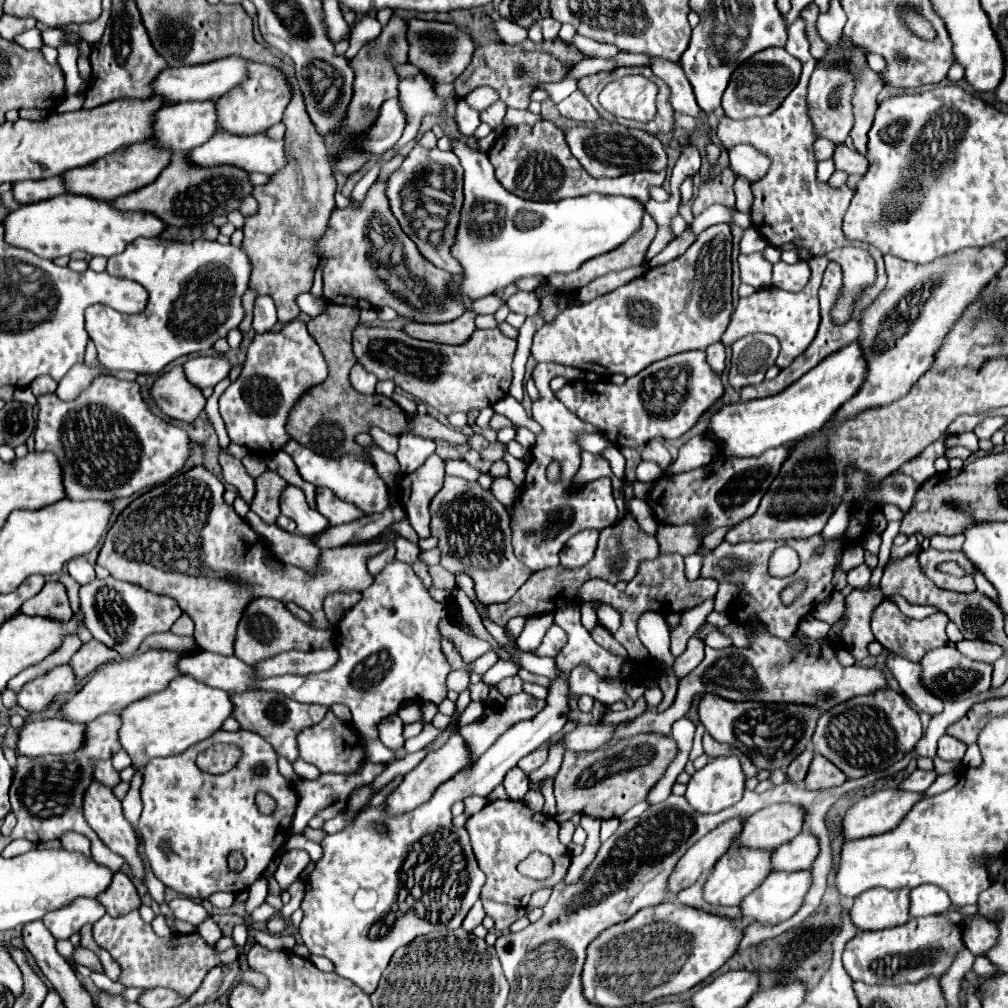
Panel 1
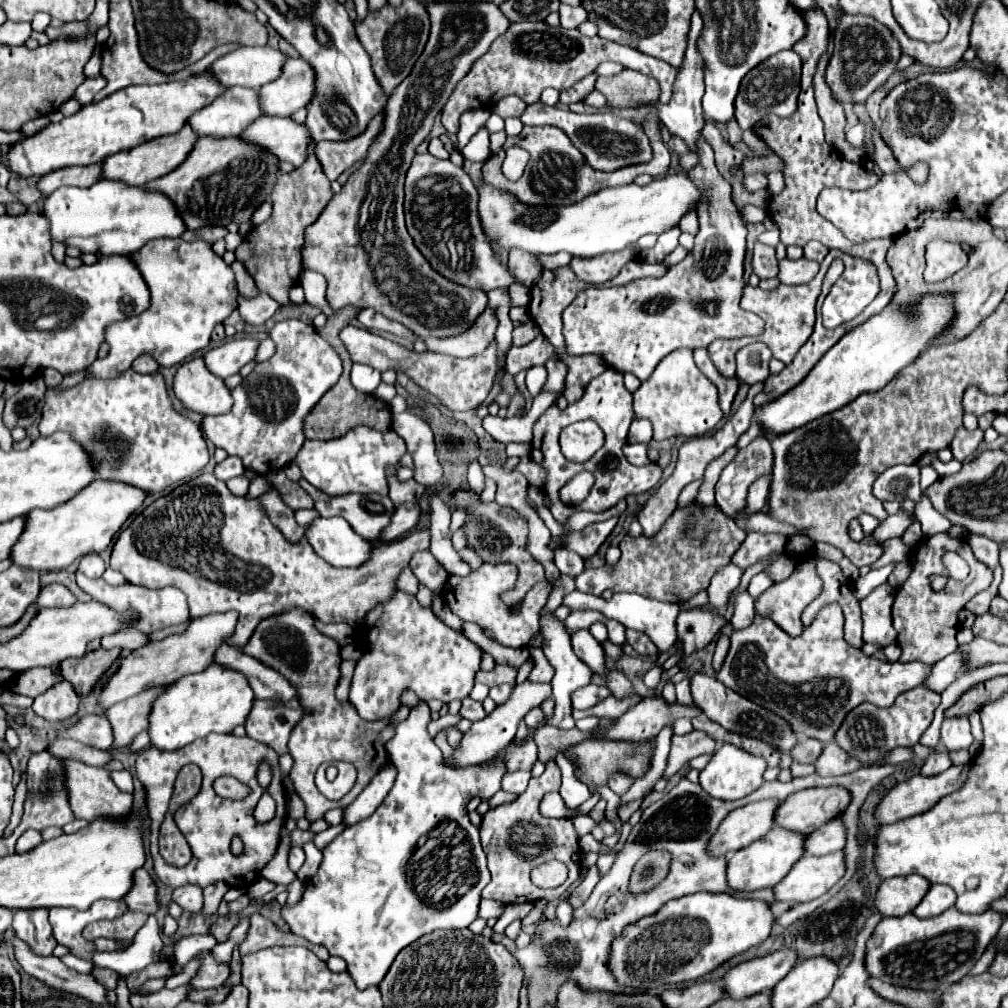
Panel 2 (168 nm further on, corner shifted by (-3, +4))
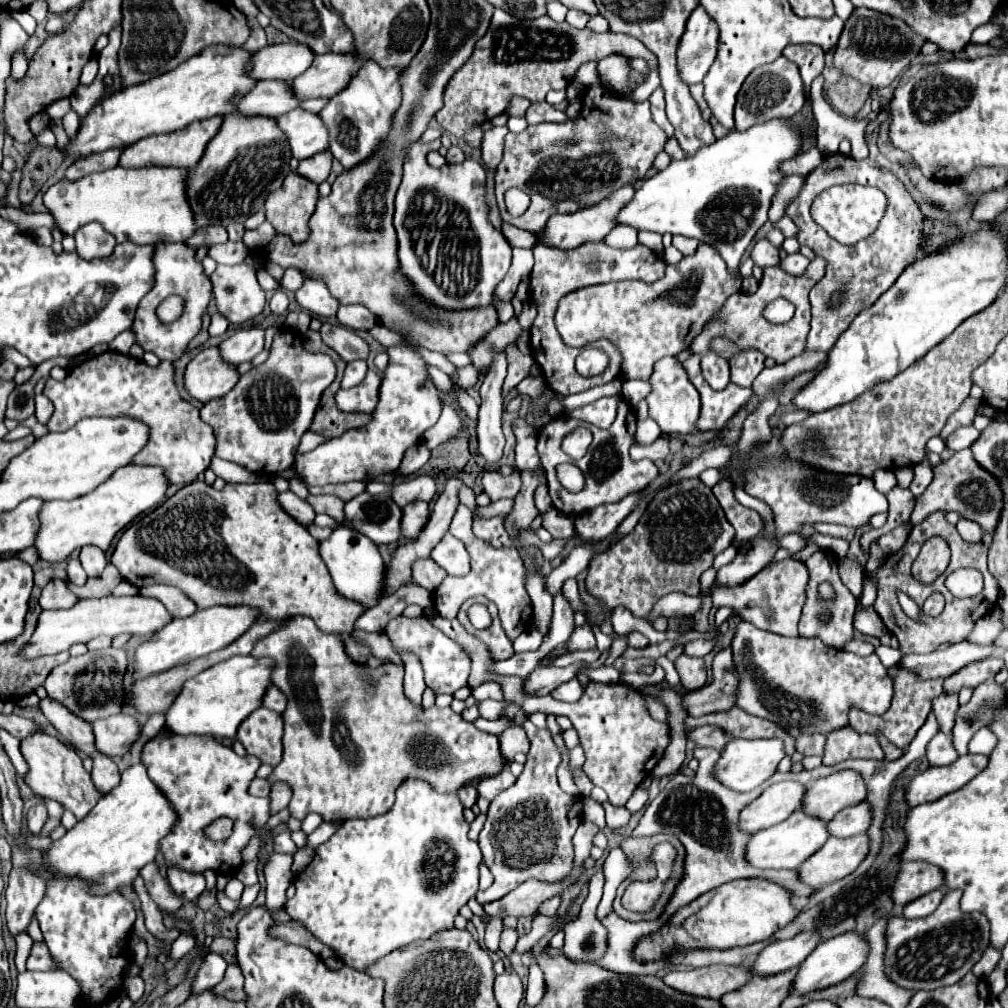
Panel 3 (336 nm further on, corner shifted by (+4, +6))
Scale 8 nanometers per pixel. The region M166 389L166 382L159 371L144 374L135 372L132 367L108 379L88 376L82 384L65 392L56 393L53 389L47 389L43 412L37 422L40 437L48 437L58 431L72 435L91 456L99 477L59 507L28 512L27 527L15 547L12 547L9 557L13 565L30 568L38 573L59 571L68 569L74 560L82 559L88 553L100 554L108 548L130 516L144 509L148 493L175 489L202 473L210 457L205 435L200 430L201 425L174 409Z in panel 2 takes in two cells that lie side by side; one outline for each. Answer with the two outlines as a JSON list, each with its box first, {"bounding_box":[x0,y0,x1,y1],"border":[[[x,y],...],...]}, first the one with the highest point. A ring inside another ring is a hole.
[{"bounding_box":[37,367,210,493],"border":[[[132,367],[108,379],[88,376],[82,384],[65,392],[47,389],[43,412],[37,422],[40,437],[48,437],[58,431],[72,435],[91,456],[100,478],[126,482],[148,493],[175,489],[199,476],[210,457],[201,425],[174,409],[166,389],[166,382],[159,371],[144,374],[135,372]]]},{"bounding_box":[10,477,148,573],"border":[[[96,477],[88,487],[78,492],[67,503],[52,509],[35,509],[28,512],[24,528],[10,554],[13,565],[38,571],[38,573],[68,569],[74,560],[88,553],[101,553],[122,525],[135,512],[144,509],[148,492],[126,482]]]}]

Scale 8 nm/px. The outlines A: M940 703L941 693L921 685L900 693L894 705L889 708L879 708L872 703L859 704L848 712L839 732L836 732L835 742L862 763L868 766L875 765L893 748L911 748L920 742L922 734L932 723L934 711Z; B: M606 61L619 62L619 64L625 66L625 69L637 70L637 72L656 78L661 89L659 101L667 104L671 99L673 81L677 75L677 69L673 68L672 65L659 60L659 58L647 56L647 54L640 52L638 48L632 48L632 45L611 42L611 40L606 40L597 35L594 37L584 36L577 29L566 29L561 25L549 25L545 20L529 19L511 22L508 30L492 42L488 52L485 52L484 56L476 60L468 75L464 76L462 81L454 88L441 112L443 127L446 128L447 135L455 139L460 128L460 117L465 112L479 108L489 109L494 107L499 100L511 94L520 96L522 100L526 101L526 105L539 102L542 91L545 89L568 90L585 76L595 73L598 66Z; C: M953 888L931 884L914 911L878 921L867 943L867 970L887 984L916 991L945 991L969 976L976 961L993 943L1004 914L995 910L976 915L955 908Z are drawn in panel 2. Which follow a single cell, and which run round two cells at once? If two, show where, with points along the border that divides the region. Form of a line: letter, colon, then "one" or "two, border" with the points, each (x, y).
A: one
B: one
C: two, border (954, 906), (951, 905), (944, 911), (925, 918), (919, 918), (911, 913)

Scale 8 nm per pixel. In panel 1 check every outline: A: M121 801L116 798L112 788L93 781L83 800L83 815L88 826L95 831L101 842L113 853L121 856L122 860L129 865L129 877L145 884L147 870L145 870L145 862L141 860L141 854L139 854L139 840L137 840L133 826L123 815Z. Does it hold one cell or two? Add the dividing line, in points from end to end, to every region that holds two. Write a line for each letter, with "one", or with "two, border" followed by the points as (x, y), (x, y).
A: one

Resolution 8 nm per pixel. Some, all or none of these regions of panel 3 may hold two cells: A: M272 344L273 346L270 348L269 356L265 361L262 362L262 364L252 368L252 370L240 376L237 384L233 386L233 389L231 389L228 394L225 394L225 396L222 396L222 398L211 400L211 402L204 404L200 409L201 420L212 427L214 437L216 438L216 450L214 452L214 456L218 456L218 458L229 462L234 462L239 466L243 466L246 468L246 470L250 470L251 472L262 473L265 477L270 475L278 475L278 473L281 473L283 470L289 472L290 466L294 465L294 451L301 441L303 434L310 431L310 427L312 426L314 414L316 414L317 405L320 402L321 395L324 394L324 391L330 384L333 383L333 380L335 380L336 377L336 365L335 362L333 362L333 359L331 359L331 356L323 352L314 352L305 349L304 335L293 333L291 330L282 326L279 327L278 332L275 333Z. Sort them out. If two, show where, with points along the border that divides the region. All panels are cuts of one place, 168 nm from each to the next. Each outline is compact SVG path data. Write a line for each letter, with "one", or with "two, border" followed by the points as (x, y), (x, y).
A: one

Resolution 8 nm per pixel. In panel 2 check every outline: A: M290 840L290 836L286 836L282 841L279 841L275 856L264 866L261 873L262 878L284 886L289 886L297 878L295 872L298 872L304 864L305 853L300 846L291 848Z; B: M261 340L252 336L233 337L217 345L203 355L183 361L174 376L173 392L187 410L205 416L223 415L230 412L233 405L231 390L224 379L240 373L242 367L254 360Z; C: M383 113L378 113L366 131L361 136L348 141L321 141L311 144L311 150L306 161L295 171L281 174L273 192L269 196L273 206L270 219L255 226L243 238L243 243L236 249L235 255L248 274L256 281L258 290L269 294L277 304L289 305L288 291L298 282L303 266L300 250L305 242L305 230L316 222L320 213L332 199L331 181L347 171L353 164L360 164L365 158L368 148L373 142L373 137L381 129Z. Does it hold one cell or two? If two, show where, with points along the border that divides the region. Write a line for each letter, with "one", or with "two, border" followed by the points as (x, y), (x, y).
A: two, border (290, 846), (286, 862), (288, 868), (294, 873)
B: two, border (203, 357), (207, 369), (223, 379)
C: two, border (314, 142), (311, 149), (312, 153), (320, 169), (329, 180)

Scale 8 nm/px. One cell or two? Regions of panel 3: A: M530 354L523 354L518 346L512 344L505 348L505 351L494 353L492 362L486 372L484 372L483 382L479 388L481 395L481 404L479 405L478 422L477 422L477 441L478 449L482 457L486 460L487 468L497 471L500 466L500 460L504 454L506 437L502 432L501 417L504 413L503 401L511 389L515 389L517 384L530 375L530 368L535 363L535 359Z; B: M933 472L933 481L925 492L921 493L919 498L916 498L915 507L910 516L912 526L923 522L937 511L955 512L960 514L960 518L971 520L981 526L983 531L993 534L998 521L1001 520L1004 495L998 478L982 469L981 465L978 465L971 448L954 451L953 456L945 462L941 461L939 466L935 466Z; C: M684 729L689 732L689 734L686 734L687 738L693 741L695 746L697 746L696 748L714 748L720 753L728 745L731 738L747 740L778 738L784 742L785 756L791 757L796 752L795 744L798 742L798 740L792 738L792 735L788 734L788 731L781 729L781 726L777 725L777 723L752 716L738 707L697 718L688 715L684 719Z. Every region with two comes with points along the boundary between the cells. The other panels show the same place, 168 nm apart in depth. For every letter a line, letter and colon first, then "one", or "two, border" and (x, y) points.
A: two, border (505, 351), (507, 367), (501, 387), (501, 397), (503, 399)
B: one
C: two, border (688, 731), (700, 725), (712, 724), (718, 726), (730, 738)

